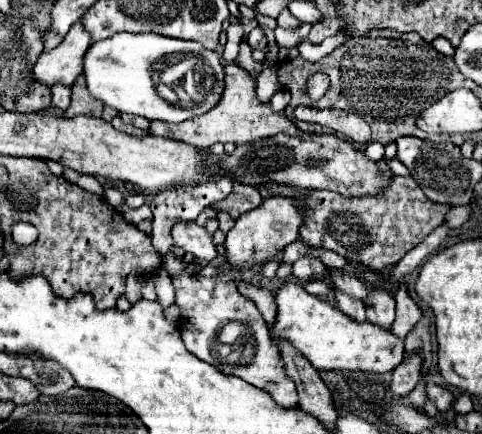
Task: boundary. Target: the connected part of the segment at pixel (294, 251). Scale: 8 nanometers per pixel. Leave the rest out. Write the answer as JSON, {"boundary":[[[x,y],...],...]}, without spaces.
{"boundary":[[[296,240],[296,242],[292,242],[292,246],[286,246],[284,248],[282,258],[284,258],[286,264],[294,264],[296,260],[304,258],[304,254],[306,254],[306,244],[302,244],[300,240]]]}

